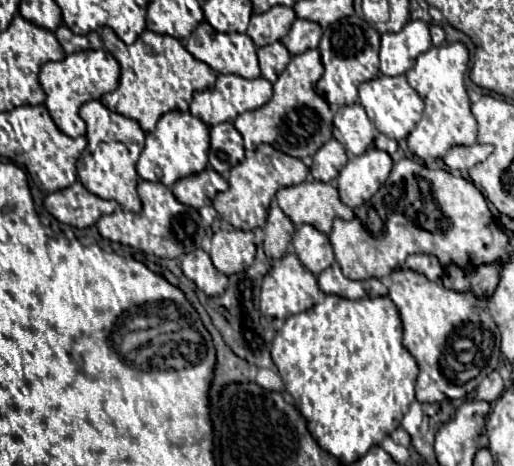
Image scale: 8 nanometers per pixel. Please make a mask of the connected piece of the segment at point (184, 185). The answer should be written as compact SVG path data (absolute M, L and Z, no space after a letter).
M209 167L203 173L179 179L171 187L171 191L181 203L195 207L195 209L201 209L205 205L211 205L213 197L219 191L227 191L227 187L229 187L229 183Z

